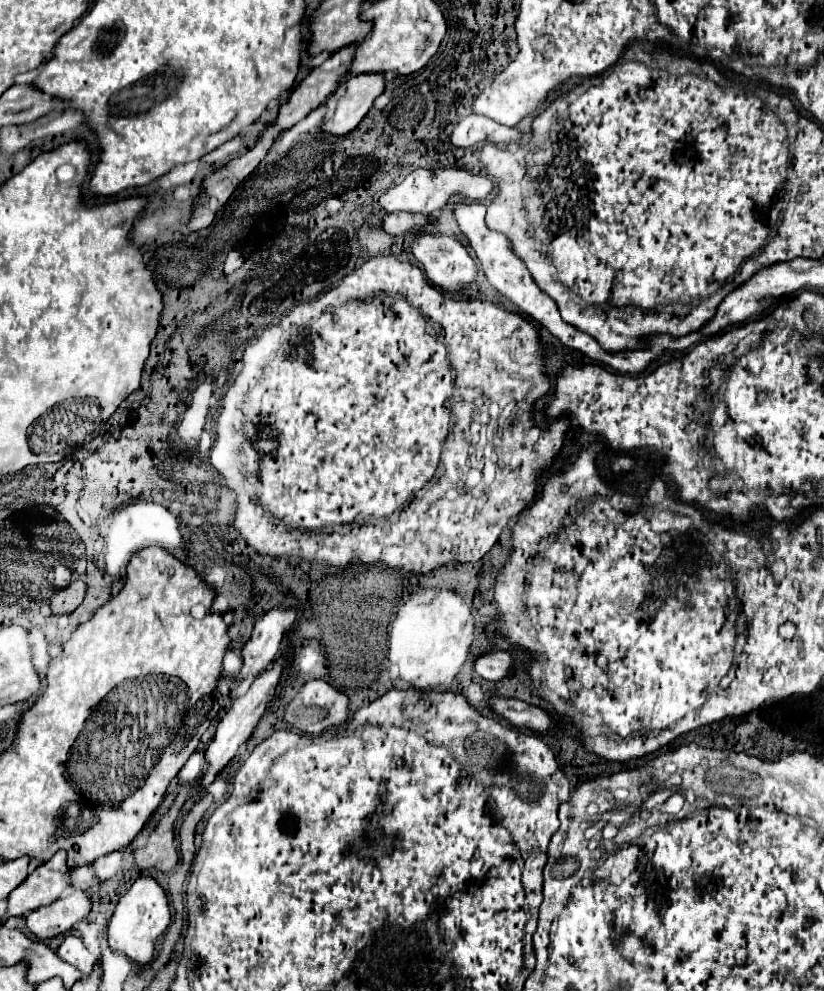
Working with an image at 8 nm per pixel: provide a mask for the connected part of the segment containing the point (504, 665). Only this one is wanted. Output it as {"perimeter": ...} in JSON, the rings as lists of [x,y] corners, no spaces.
{"perimeter":[[[488,652],[488,654],[482,654],[474,660],[474,670],[484,680],[496,682],[508,674],[510,662],[512,662],[512,658],[508,652]]]}

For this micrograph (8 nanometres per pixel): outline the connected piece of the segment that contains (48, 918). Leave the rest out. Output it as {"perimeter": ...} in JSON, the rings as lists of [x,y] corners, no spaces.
{"perimeter":[[[76,890],[62,900],[56,900],[54,904],[30,912],[26,916],[26,928],[40,940],[56,938],[60,934],[66,934],[76,922],[86,918],[90,908],[90,894]]]}

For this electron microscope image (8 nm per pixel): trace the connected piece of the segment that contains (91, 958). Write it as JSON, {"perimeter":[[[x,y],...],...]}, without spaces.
{"perimeter":[[[66,934],[64,942],[58,948],[58,956],[66,962],[70,962],[72,966],[76,966],[82,974],[90,974],[98,962],[98,958],[84,946],[82,938],[74,936],[74,934]]]}

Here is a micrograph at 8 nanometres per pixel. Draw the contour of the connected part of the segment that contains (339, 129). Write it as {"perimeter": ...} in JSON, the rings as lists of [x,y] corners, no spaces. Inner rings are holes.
{"perimeter":[[[360,74],[348,76],[344,84],[330,94],[326,104],[326,114],[320,130],[332,136],[350,134],[356,124],[366,116],[372,102],[384,92],[384,76]]]}

